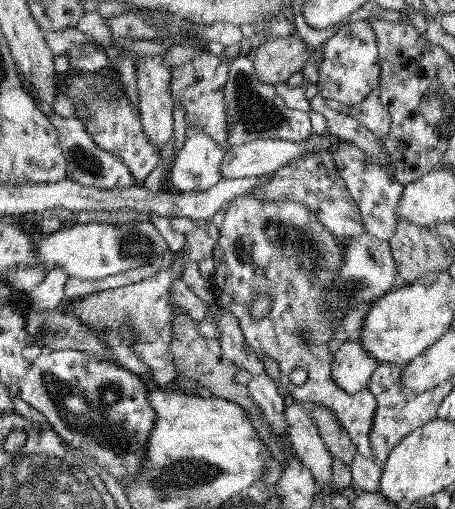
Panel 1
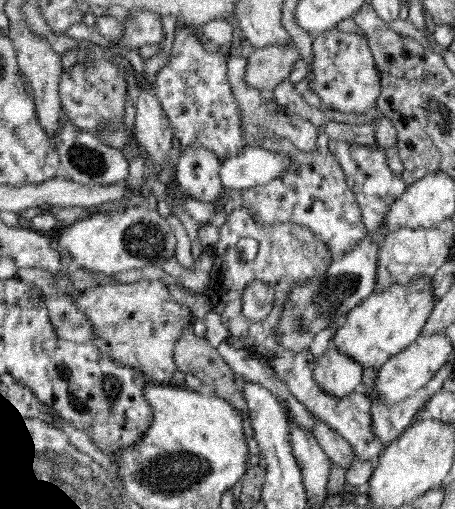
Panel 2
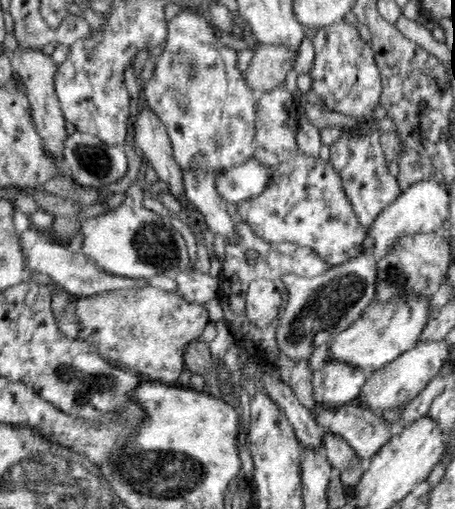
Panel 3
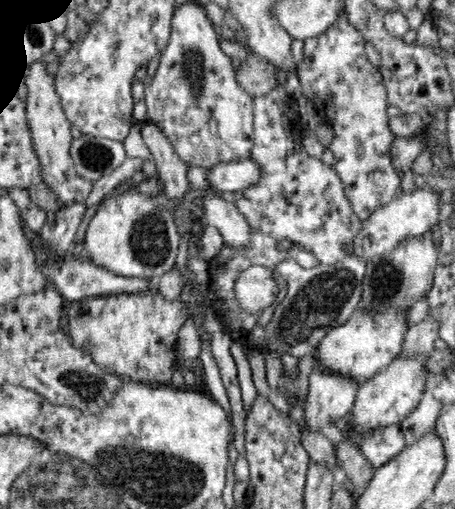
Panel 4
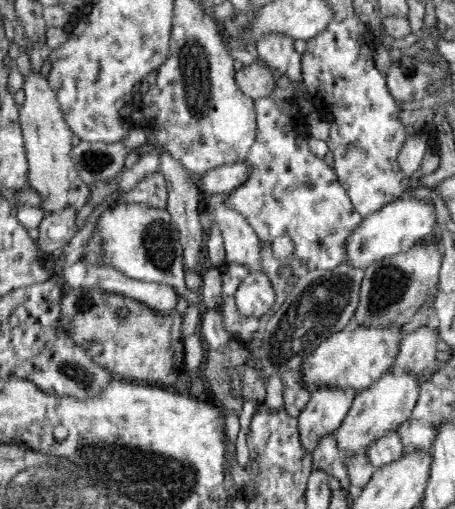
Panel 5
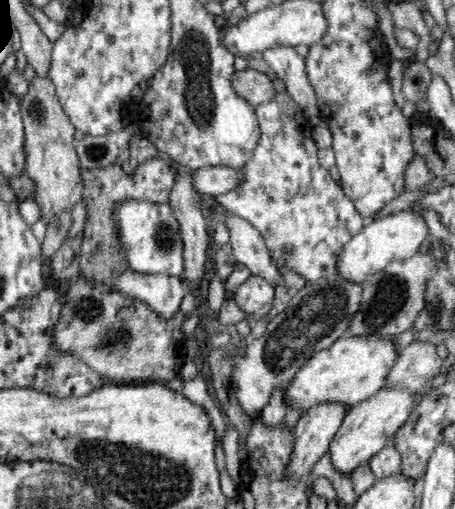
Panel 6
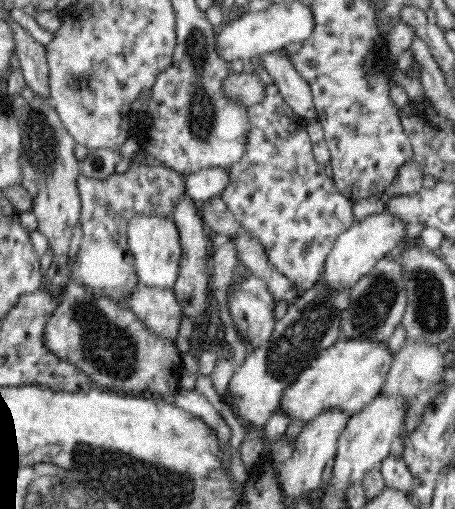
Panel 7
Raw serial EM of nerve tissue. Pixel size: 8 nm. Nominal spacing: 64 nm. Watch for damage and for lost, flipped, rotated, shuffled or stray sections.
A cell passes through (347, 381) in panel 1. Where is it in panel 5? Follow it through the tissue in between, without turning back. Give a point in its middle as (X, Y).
(328, 406)

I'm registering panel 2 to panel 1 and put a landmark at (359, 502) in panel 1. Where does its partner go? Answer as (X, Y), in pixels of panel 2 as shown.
(353, 499)

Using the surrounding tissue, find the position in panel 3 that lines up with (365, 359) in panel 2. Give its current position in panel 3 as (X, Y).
(370, 357)

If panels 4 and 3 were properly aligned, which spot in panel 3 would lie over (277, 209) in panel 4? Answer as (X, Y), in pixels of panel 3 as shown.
(274, 217)

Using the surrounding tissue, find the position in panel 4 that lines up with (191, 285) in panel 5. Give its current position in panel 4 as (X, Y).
(184, 280)

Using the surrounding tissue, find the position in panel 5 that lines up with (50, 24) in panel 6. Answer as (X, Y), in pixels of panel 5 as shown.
(47, 30)

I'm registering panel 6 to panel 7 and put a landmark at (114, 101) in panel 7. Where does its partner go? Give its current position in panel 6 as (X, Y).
(113, 93)

